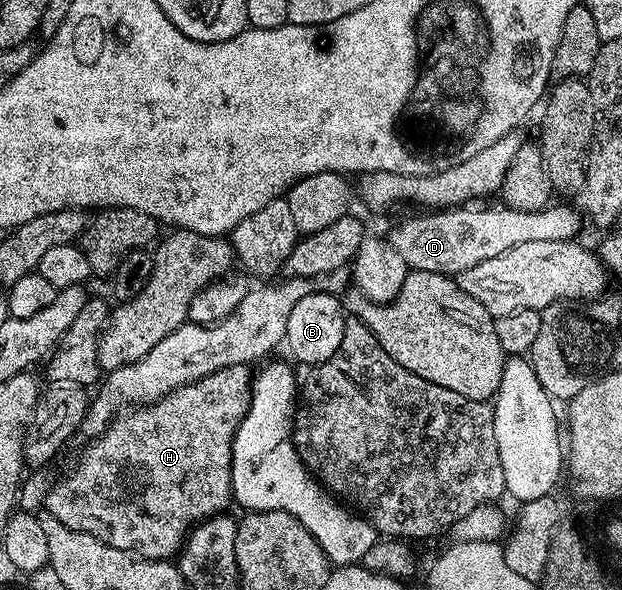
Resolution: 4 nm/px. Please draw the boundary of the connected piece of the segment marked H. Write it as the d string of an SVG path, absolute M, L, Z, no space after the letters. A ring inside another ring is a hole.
M245 364L225 368L161 396L155 404L135 407L115 419L102 435L87 443L90 445L83 450L78 465L63 480L49 485L44 497L45 511L64 522L68 530L92 534L92 538L100 538L100 542L116 546L116 550L133 552L145 560L177 557L194 525L231 507L232 442L250 405L250 371Z

